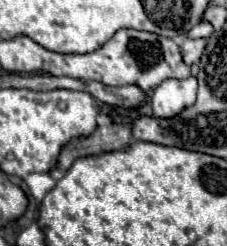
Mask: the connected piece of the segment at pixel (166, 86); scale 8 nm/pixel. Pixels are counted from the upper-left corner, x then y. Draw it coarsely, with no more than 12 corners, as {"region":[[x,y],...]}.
{"region":[[167,79],[151,93],[153,117],[195,105],[197,79]]}

